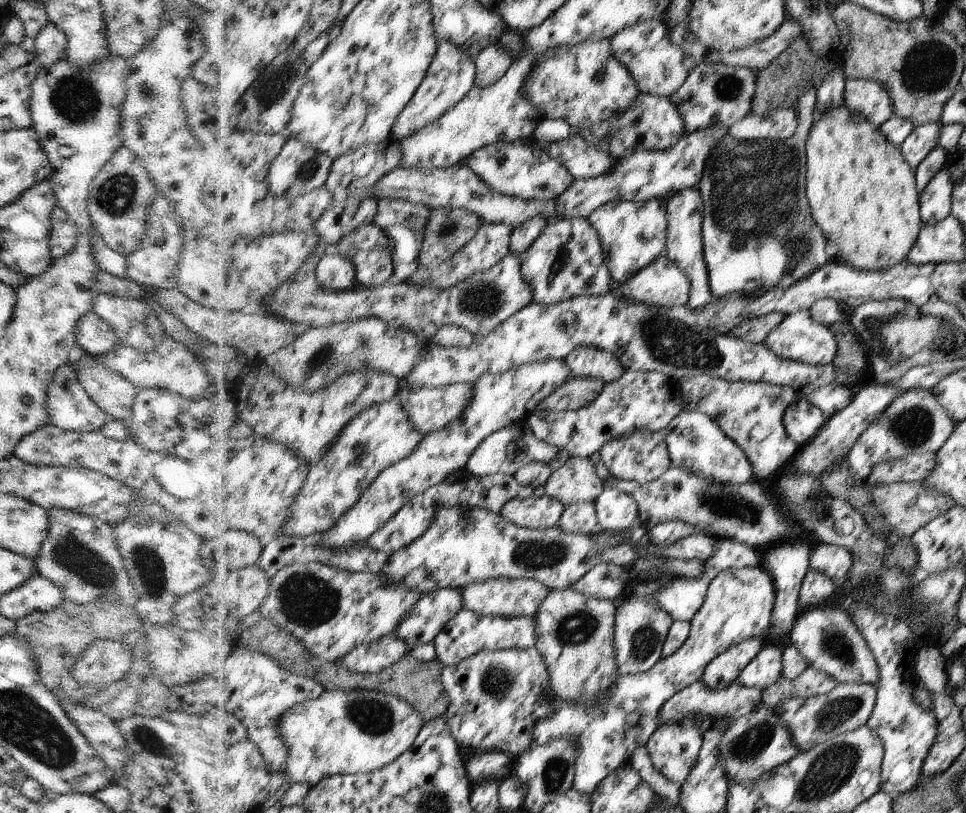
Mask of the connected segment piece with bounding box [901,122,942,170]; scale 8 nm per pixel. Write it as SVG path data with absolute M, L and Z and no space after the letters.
M941 122L921 126L916 125L910 137L902 144L901 150L903 151L904 159L907 160L907 164L913 170L937 146L940 125L942 125Z

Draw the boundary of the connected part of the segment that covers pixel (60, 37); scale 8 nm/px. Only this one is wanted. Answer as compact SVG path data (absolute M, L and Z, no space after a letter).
M47 23L36 36L34 55L43 67L50 67L64 60L67 52L67 39L64 32L53 23Z

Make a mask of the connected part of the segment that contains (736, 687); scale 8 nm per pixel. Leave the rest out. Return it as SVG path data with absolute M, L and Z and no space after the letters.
M702 680L694 682L687 689L683 689L667 702L660 712L661 722L672 723L678 722L687 713L695 711L711 718L721 717L736 719L749 714L761 706L761 694L758 688L742 687L739 683L733 682L724 689L712 689L708 687Z

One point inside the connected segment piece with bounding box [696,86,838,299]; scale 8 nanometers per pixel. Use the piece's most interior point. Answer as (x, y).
(758, 234)

